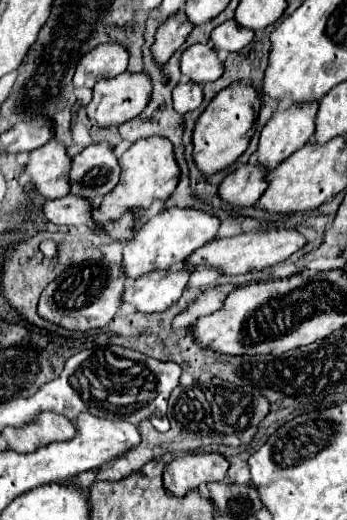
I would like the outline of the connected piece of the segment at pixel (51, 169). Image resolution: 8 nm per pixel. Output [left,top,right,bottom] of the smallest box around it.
[25,139,71,199]

